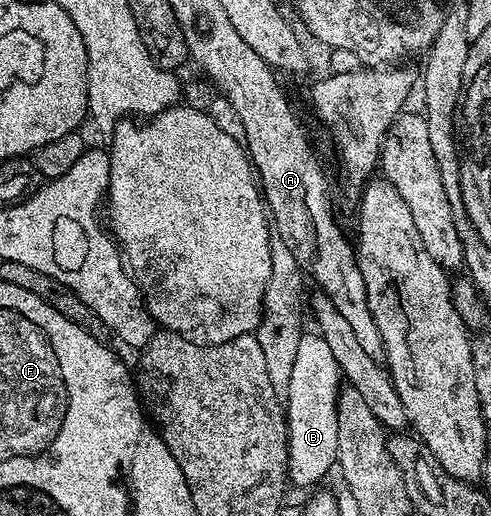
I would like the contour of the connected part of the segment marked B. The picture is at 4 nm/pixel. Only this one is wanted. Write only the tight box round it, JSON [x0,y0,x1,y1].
[286,332,342,487]

